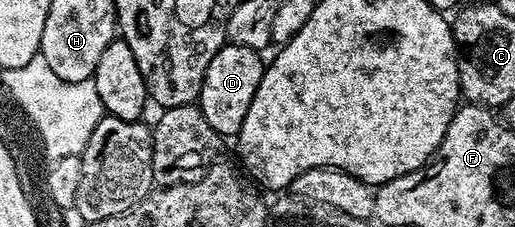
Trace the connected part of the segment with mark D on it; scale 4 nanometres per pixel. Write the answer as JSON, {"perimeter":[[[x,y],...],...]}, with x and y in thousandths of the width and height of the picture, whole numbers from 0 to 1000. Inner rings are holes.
{"perimeter":[[[441,185],[412,256],[412,273],[404,273],[381,454],[396,520],[404,520],[404,555],[412,555],[412,573],[419,573],[433,608],[460,604],[466,555],[474,555],[482,467],[489,467],[489,432],[497,432],[497,379],[505,379],[513,295],[513,264],[505,251],[499,225],[482,203]]]}

